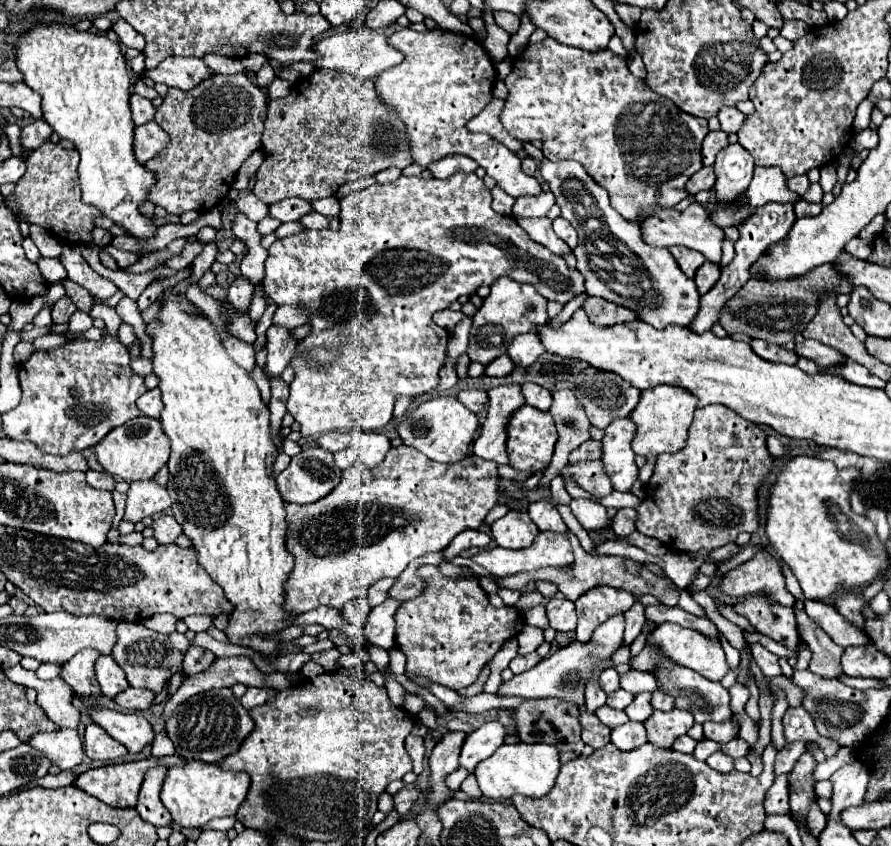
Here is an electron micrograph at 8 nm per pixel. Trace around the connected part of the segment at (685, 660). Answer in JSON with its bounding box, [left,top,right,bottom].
[632,624,730,682]

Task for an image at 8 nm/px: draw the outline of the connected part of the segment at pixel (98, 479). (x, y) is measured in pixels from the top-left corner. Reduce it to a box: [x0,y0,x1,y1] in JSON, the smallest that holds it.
[86,470,114,490]

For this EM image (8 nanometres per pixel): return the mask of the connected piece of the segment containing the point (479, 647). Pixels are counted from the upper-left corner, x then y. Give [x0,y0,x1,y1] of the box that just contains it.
[396,566,524,690]

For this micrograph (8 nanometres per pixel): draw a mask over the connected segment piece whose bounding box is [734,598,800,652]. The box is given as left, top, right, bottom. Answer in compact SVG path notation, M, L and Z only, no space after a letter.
M744 598L734 606L734 610L742 614L760 634L770 636L772 640L786 646L790 652L800 650L800 638L796 634L792 608L764 602L764 598Z

